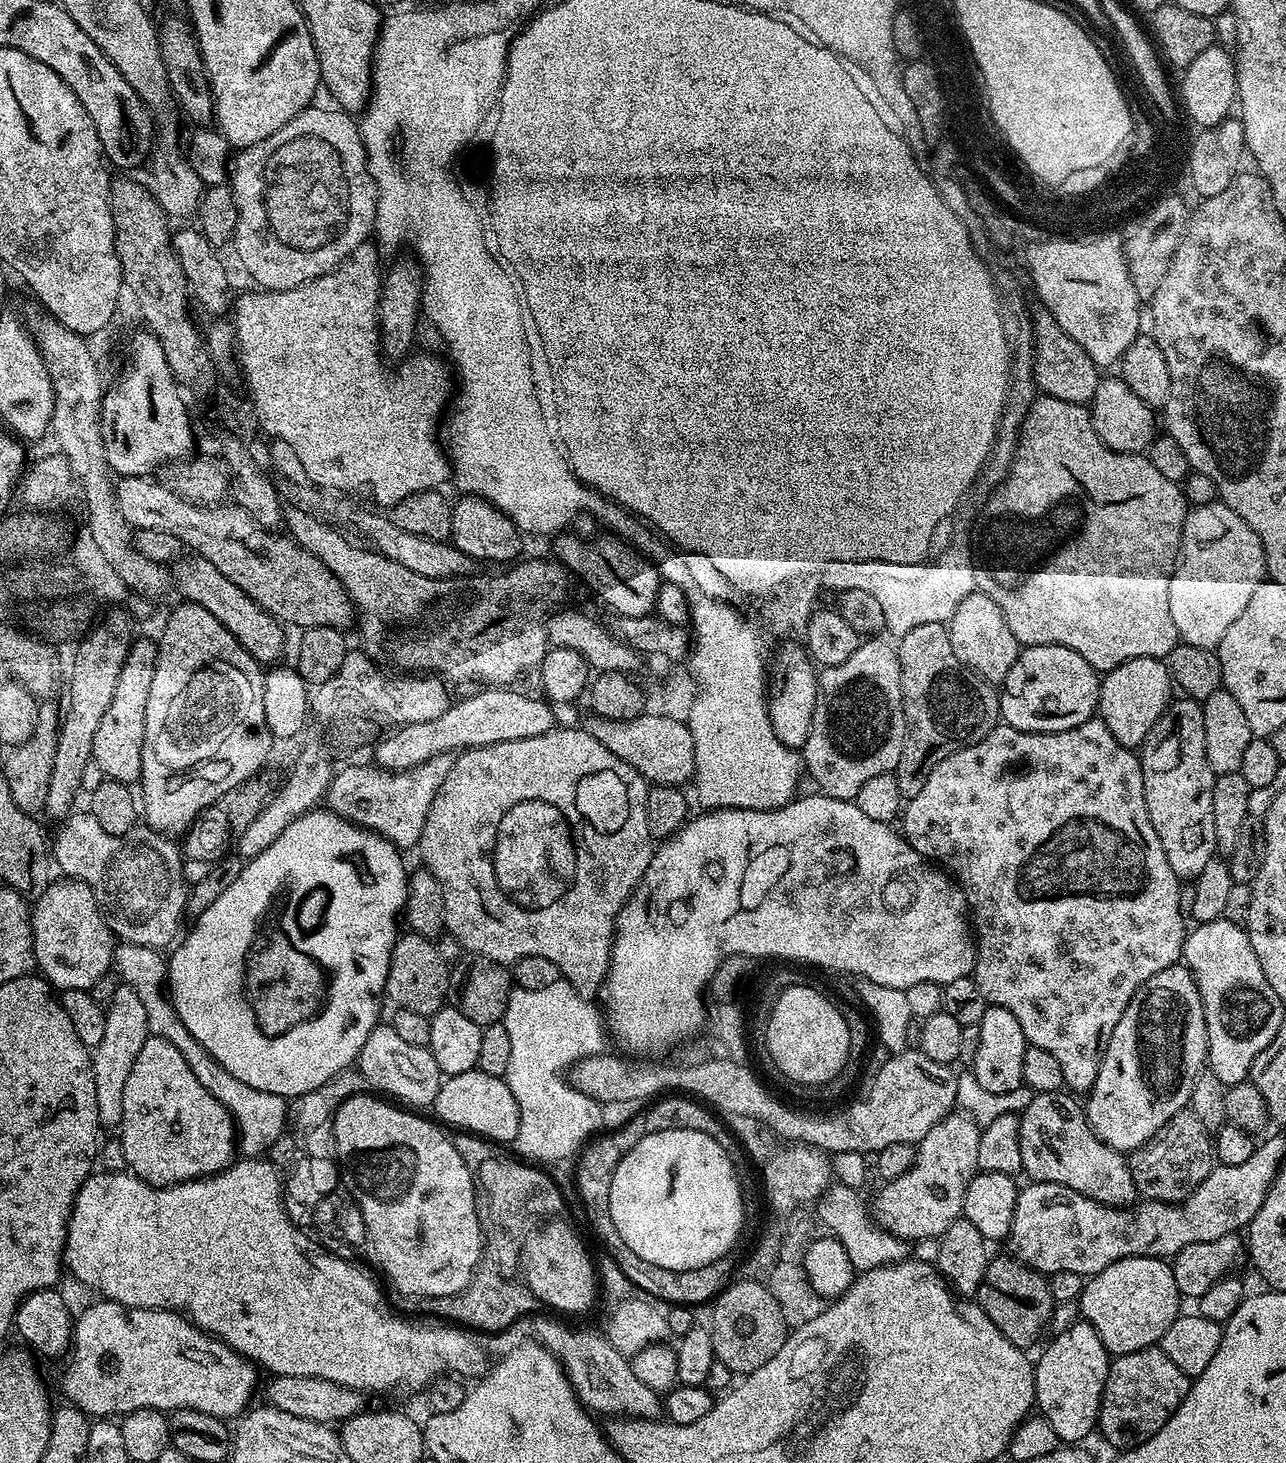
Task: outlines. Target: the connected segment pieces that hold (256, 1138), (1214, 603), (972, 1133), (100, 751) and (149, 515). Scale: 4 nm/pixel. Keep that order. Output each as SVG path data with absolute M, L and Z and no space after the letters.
M117 943L114 948L114 968L119 979L132 988L134 994L142 1000L146 1010L146 1022L151 1035L162 1038L186 1058L186 1066L190 1066L190 1074L202 1082L202 1086L232 1115L238 1137L238 1152L244 1158L260 1158L267 1153L280 1135L286 1132L290 1121L288 1118L289 1101L278 1094L270 1094L266 1090L254 1090L254 1086L246 1086L246 1082L234 1078L227 1070L207 1052L203 1046L186 1030L186 1022L178 1018L171 999L166 995L166 960L155 948L144 945Z
M1222 502L1193 507L1184 520L1180 539L1180 559L1170 582L1170 618L1174 618L1174 626L1181 641L1190 646L1202 646L1213 650L1219 648L1226 630L1230 630L1230 626L1238 622L1238 614L1246 610L1254 590L1258 590L1264 579L1266 549L1258 534L1254 534L1254 530L1250 530L1250 526L1246 526L1246 522L1242 522L1242 518L1238 518L1238 514L1234 514L1234 510L1230 510L1230 506Z
M949 1114L937 1122L934 1130L930 1130L930 1134L926 1134L926 1138L920 1140L916 1148L916 1163L912 1168L906 1170L906 1174L887 1181L883 1185L884 1189L876 1196L875 1219L889 1234L897 1236L900 1240L915 1242L922 1238L938 1238L946 1230L950 1230L955 1220L961 1219L966 1186L970 1186L978 1171L978 1138L981 1126L972 1119L971 1115L956 1115Z
M145 638L133 639L128 647L126 662L122 662L122 672L118 674L110 706L106 706L106 712L102 714L98 730L94 733L91 763L96 764L107 779L117 780L129 786L139 781L142 770L146 697L150 694L150 682L154 682L157 647L157 641Z
M140 476L123 477L116 484L116 505L129 529L156 530L159 534L170 534L178 538L185 549L218 566L230 582L234 582L269 615L276 617L285 625L293 624L297 630L312 627L332 627L347 629L347 624L354 620L352 600L346 594L342 582L317 556L310 554L307 548L297 544L291 536L276 530L263 528L246 510L237 508L235 503L221 502L215 506L192 504L172 491L167 483L155 484L155 479Z

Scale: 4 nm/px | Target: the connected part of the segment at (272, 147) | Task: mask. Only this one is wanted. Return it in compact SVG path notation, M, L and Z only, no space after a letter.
M309 106L304 111L299 112L282 130L270 134L262 142L258 142L249 148L239 149L235 153L230 164L230 187L232 197L238 206L238 226L234 241L236 244L236 258L241 269L248 271L248 276L253 280L255 287L260 290L277 292L278 290L290 290L294 286L302 286L302 282L310 282L322 274L332 271L339 266L350 253L365 243L373 235L376 226L376 198L378 189L376 181L370 171L364 138L360 134L359 123L349 113L343 110L331 112L328 108L316 108Z

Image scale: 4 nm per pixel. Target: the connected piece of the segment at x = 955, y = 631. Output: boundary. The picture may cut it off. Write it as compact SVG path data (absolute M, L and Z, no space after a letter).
M979 590L962 598L962 606L952 612L952 619L947 621L950 642L954 646L954 654L970 670L974 670L989 684L999 685L1014 666L1020 656L1021 644L1010 634L1010 626L1006 626L1006 618L1002 610L998 610L998 602Z

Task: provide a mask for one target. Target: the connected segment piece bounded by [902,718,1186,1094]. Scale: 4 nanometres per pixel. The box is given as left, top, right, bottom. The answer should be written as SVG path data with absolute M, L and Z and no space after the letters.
M1099 718L1061 732L1023 732L1001 722L990 730L990 734L986 734L986 738L938 762L930 778L926 778L926 786L922 786L922 790L918 790L918 794L914 794L914 798L903 805L903 820L902 835L908 845L923 859L935 862L941 869L951 873L955 883L964 889L976 946L974 979L989 1005L997 1004L1010 1010L1010 1014L1014 1014L1014 1018L1018 1018L1018 1023L1022 1025L1022 1034L1026 1034L1029 1045L1054 1054L1058 1066L1062 1066L1065 1085L1073 1093L1088 1093L1094 1086L1094 1078L1098 1078L1098 1070L1102 1066L1106 1046L1114 1034L1114 1026L1118 1026L1118 1018L1122 1018L1134 994L1146 981L1154 978L1154 974L1173 967L1181 959L1184 950L1186 912L1180 909L1182 884L1174 870L1170 870L1158 830L1154 830L1150 822L1139 755L1133 749L1122 746L1118 738L1110 734L1106 722Z

